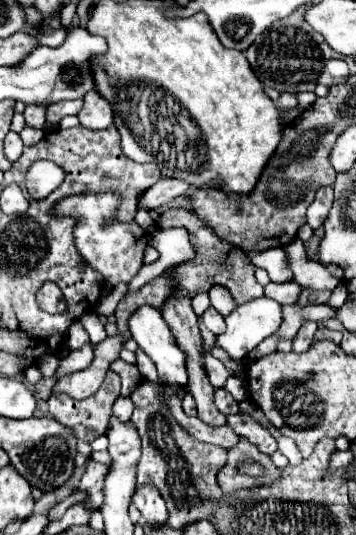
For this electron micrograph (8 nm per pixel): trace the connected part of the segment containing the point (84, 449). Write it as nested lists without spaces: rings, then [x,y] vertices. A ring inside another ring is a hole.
[[[109,370],[107,376],[105,376],[105,380],[103,380],[103,384],[101,384],[101,388],[99,388],[93,396],[89,396],[89,398],[85,398],[85,400],[73,400],[73,398],[63,396],[63,394],[51,396],[51,398],[47,400],[51,416],[57,418],[61,424],[71,426],[71,428],[75,430],[75,434],[77,434],[79,452],[77,452],[77,458],[75,458],[75,468],[81,468],[81,466],[89,460],[89,456],[91,456],[91,452],[93,452],[93,450],[91,450],[91,442],[93,442],[99,434],[105,434],[105,432],[107,432],[107,422],[109,422],[109,416],[111,416],[111,406],[113,406],[113,402],[117,400],[119,390],[121,390],[121,380],[119,380],[119,376],[117,376],[113,370]]]

